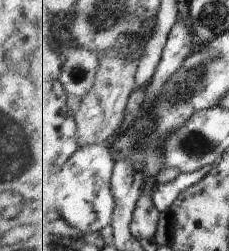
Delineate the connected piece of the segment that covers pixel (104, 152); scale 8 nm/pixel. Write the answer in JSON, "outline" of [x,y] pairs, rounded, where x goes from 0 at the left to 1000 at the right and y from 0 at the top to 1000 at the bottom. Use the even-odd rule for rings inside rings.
{"outline":[[[480,570],[349,586],[336,610],[279,657],[266,705],[262,777],[266,857],[319,904],[367,924],[437,924],[463,896],[485,896],[502,841],[502,789],[485,753],[498,602]]]}

